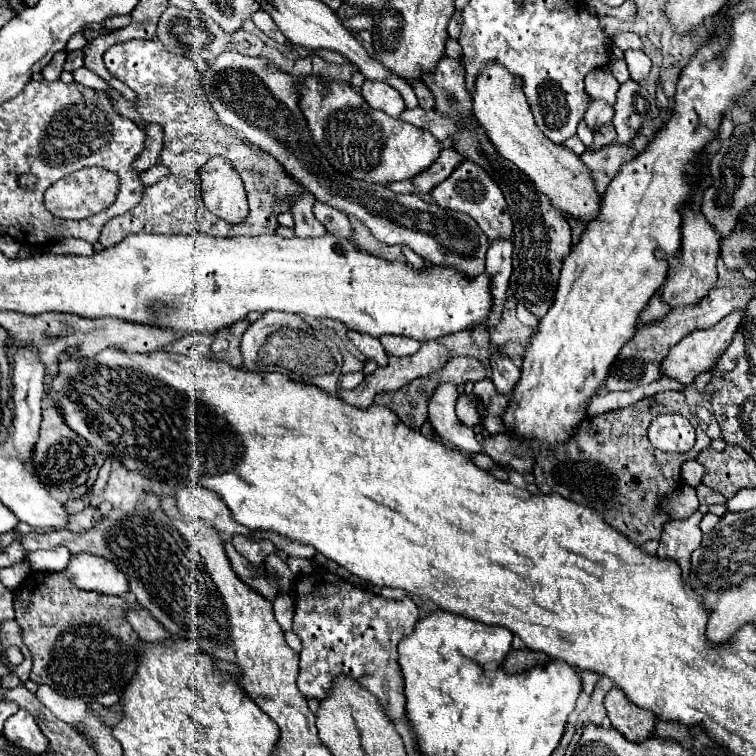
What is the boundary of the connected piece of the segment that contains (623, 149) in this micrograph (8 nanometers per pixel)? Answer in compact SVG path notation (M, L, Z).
M608 144L600 150L586 150L580 158L588 168L592 168L592 176L596 180L596 190L606 192L608 184L620 170L620 166L636 156L636 150L626 144Z

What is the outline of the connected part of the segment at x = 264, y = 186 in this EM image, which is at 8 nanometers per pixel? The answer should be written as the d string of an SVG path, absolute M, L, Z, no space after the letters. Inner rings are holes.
M128 40L128 42L120 42L112 48L108 48L104 52L104 64L114 78L118 78L120 82L124 82L128 88L132 88L136 92L136 100L132 104L134 104L136 112L142 116L142 120L146 124L162 126L164 146L160 152L160 164L168 166L170 174L164 180L160 180L156 186L146 186L144 196L136 208L128 210L122 216L108 220L108 224L104 224L104 228L100 232L100 244L104 244L106 248L114 246L122 238L126 238L128 234L194 234L194 232L204 232L210 236L260 236L260 234L274 234L276 232L276 228L278 228L276 216L280 212L288 212L292 208L292 204L306 192L306 188L300 188L300 184L296 184L284 172L282 164L274 156L268 156L264 150L250 144L246 138L242 138L240 132L230 130L228 126L220 124L218 116L206 104L204 92L196 84L196 80L200 80L198 76L202 70L200 58L188 58L188 56L172 54L160 44L160 40ZM214 156L224 156L226 160L230 160L234 170L240 174L240 178L244 182L244 188L248 194L248 204L250 204L250 214L240 224L224 222L222 218L212 214L202 202L200 168Z

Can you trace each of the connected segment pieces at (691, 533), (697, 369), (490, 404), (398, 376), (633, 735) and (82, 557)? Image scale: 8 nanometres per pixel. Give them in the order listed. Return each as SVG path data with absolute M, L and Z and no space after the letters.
M694 512L686 520L672 520L664 524L664 532L660 536L660 558L672 558L682 568L682 576L688 578L690 574L690 554L700 546L702 532L698 528L702 520L700 512Z
M738 308L736 312L730 312L730 316L722 318L716 326L706 328L706 330L696 330L696 332L684 336L684 338L670 350L670 354L664 358L662 374L664 374L664 376L670 376L670 378L676 378L676 380L680 380L682 384L692 384L692 382L694 382L694 376L700 374L700 372L706 372L708 368L712 368L712 364L716 362L716 358L720 358L722 352L730 346L732 336L734 336L738 324L742 322L744 314L746 314L746 308Z
M482 380L474 384L472 396L464 394L458 398L456 414L466 426L482 424L490 434L508 432L508 426L502 422L502 414L506 412L508 404L508 396L498 394L490 380Z
M424 342L422 344L422 348L416 352L416 354L412 354L412 356L404 356L404 358L396 358L396 356L390 356L388 358L388 366L384 366L384 368L376 368L372 374L368 374L368 376L364 376L364 380L354 388L354 390L344 390L344 388L340 388L338 390L338 396L344 400L344 402L348 402L348 404L352 404L352 406L356 406L356 408L368 408L368 406L372 406L372 402L374 402L374 396L378 394L378 392L388 392L388 390L398 390L398 388L402 388L404 384L408 384L410 380L414 380L414 378L420 378L420 376L428 376L428 374L432 374L432 372L438 372L440 368L444 368L444 364L448 362L448 350L440 344L440 342Z
M612 688L604 698L608 718L612 726L622 732L630 742L644 742L654 732L656 716L644 708L632 704L620 688Z
M76 554L70 556L68 566L64 568L72 584L82 590L96 590L102 594L126 594L128 582L126 576L114 568L112 562L94 556L94 554Z

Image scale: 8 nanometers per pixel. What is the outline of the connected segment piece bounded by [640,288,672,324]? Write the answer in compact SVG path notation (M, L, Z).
M658 288L652 296L652 300L648 302L648 308L644 308L644 312L640 314L642 322L644 324L650 324L650 322L656 322L660 318L664 318L664 314L668 314L672 308L668 308L668 304L664 304L662 300L662 288Z

